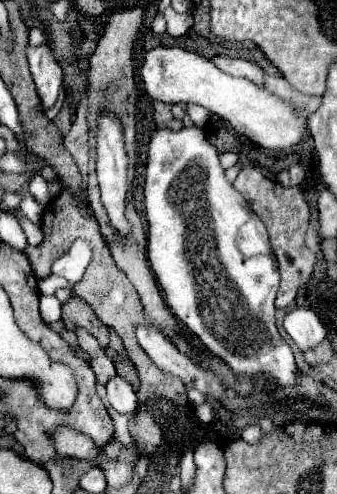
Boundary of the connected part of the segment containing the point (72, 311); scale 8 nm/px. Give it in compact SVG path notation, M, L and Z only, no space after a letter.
M72 296L68 302L62 304L62 318L74 326L80 326L84 330L88 330L102 348L108 346L108 328L96 318L92 306L88 306L88 302L84 302L78 296Z

